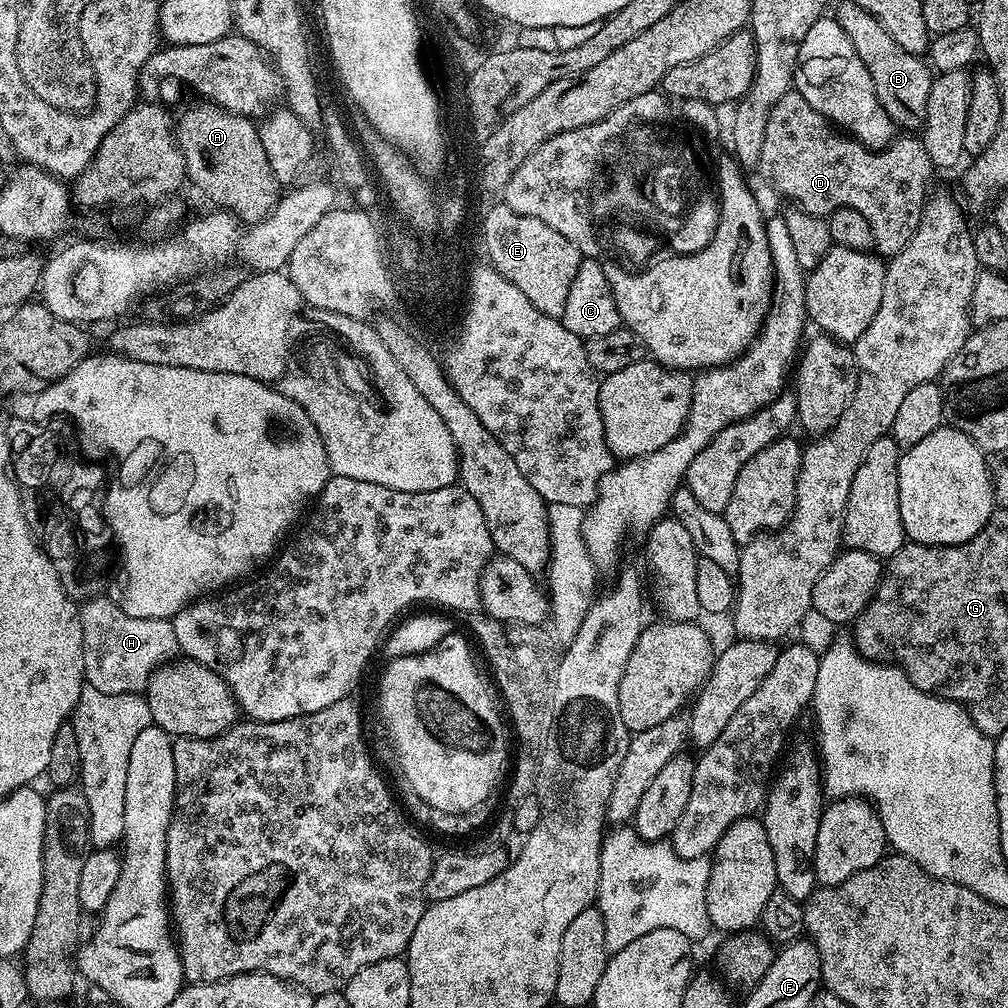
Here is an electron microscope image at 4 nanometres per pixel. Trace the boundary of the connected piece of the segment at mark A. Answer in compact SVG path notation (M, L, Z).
M211 102L197 103L197 108L188 108L178 116L176 140L184 155L184 167L189 181L196 183L196 188L208 200L213 200L215 207L232 213L237 220L251 226L262 222L276 209L282 195L281 182L274 176L274 169L262 146L260 129L247 116L239 116L219 108Z

